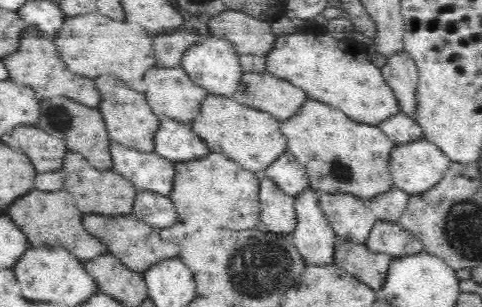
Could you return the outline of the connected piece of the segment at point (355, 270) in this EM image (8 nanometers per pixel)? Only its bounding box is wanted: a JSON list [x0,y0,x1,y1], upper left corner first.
[333,240,394,291]

